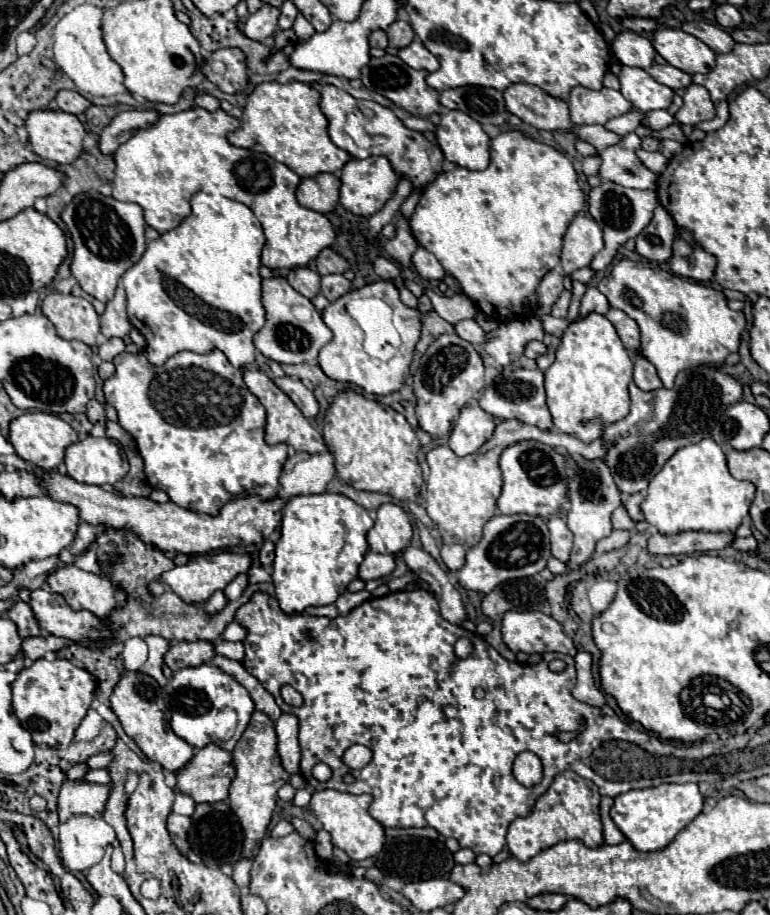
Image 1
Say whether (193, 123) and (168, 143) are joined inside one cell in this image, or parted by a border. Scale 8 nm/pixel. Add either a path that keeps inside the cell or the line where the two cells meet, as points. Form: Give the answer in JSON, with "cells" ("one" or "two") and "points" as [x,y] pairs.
{"cells":"one","points":[[173,124]]}

